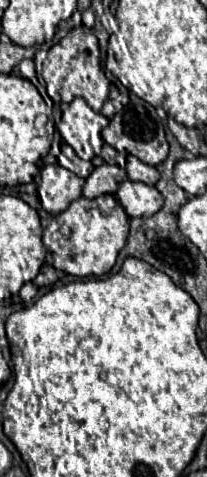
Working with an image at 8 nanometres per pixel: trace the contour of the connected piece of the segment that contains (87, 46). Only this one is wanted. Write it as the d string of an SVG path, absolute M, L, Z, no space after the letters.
M85 26L73 28L59 44L51 46L48 50L39 49L34 56L34 63L36 72L41 76L43 69L42 77L45 78L45 83L47 82L47 92L49 92L49 88L57 90L59 100L63 100L63 102L71 102L75 96L81 96L95 112L101 110L101 106L109 94L111 83L101 68L99 40L93 34L93 30L89 30Z

